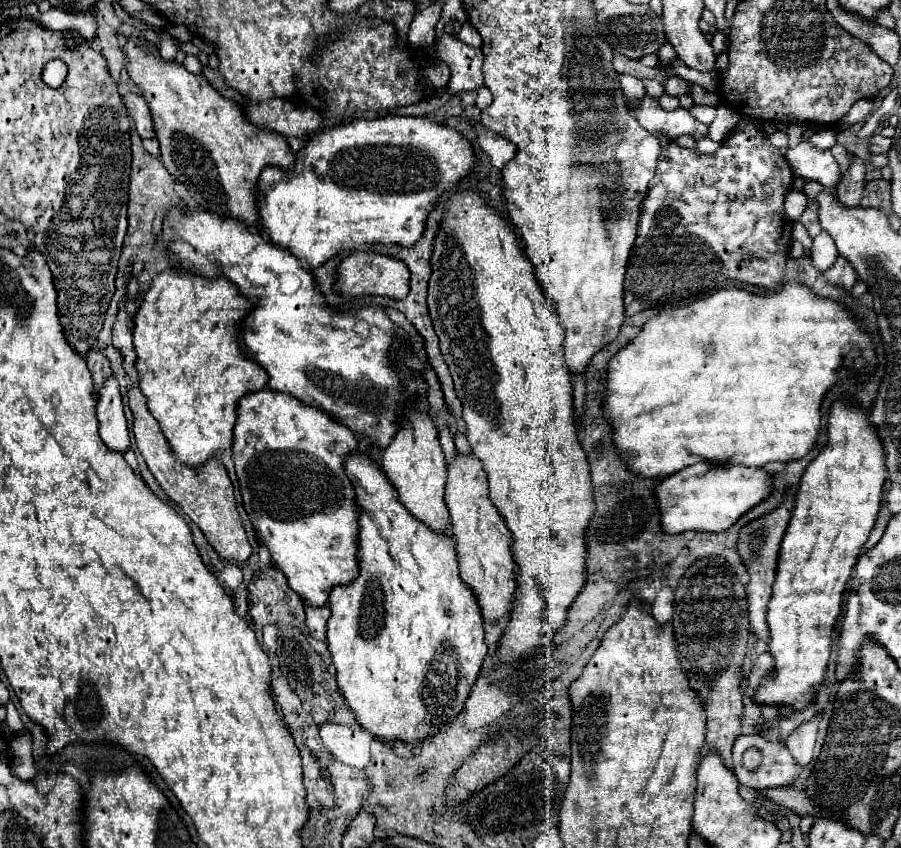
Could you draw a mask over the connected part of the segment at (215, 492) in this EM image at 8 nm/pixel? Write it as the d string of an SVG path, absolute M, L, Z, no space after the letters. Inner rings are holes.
M120 309L120 315L116 319L114 331L112 331L112 341L114 345L122 351L124 355L124 369L126 373L132 377L132 389L130 389L130 409L134 411L134 435L136 435L136 445L140 449L140 453L146 459L146 465L150 469L150 473L156 477L158 485L162 487L162 491L176 503L182 507L182 511L200 527L200 531L206 535L208 543L216 549L216 553L226 559L226 561L234 561L236 565L244 565L250 555L252 555L252 547L248 543L246 531L242 527L238 509L236 509L236 497L234 497L234 487L232 481L228 479L228 473L222 465L220 459L210 459L204 467L200 469L190 469L188 465L182 465L180 461L176 461L168 449L168 443L156 423L156 419L150 415L148 407L146 407L146 399L138 389L138 377L136 377L136 369L134 369L134 345L132 345L132 329L128 329L126 323L126 315Z

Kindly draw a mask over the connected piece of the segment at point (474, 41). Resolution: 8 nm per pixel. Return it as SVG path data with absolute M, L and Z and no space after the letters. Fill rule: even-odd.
M466 21L462 27L460 27L460 31L458 31L458 35L456 35L460 41L464 41L466 45L472 45L472 47L480 47L482 45L482 39L480 39L480 33Z

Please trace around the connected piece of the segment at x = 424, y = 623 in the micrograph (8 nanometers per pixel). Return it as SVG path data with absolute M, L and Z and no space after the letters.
M370 443L368 449L358 449L354 453L348 453L344 459L344 471L348 475L348 479L352 481L352 487L356 491L356 507L360 511L358 517L358 567L360 567L360 575L350 581L348 585L336 585L330 591L330 609L332 609L332 617L328 619L328 649L336 667L336 677L338 677L338 689L342 691L344 699L348 701L348 707L356 713L358 723L370 731L372 735L376 735L382 741L406 741L416 745L422 739L432 737L438 727L446 721L452 721L460 709L464 707L464 699L468 697L474 681L480 675L482 669L482 661L486 659L488 653L488 645L486 645L486 631L484 631L484 617L480 615L480 605L476 603L476 595L472 591L472 587L468 587L468 583L460 581L460 565L458 565L458 555L456 555L456 541L454 535L436 535L426 523L420 523L420 519L416 519L406 507L404 503L400 503L398 499L398 491L396 487L392 487L390 479L386 477L384 469L378 463L382 449L376 443Z

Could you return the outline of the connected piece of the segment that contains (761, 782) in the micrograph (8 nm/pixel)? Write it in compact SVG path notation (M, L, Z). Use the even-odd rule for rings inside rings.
M740 735L732 747L734 759L734 775L740 785L750 789L770 789L770 787L788 787L792 785L800 773L802 765L794 761L784 743L768 741L764 735ZM748 747L758 747L764 753L762 765L756 771L748 771L742 765L742 753Z

